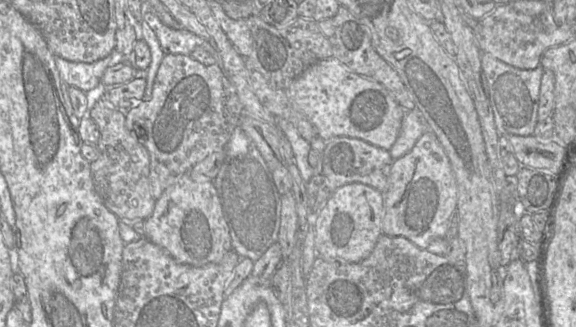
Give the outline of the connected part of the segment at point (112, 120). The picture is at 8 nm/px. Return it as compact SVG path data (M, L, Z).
M106 101L94 103L88 115L100 131L100 139L96 144L98 157L90 163L96 192L106 208L120 220L148 219L154 211L156 199L151 193L147 150L130 134L125 124L125 114Z

